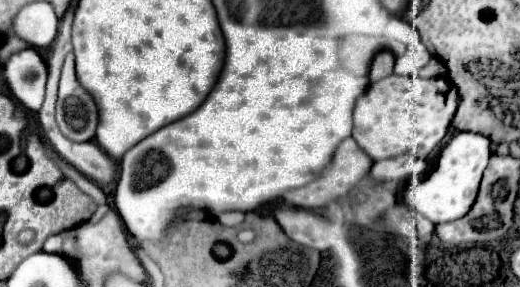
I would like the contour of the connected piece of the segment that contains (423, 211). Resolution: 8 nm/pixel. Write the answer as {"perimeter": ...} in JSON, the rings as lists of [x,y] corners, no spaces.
{"perimeter":[[[455,133],[451,141],[443,147],[437,167],[425,179],[413,179],[407,183],[401,201],[415,213],[427,217],[429,221],[445,223],[463,217],[475,203],[479,181],[487,161],[491,157],[491,141],[477,133]]]}

